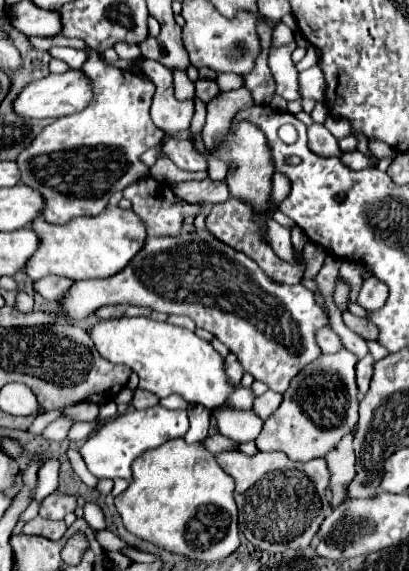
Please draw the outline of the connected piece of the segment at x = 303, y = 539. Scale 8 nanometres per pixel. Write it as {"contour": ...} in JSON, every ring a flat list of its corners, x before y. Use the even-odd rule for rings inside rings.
{"contour":[[231,450,217,456,217,462,223,470,235,480,235,502,239,508,239,530,245,538,265,552,285,552,285,550,301,550,307,548,325,520,325,510,329,508,325,490,329,486,331,474,327,470,325,458,315,458,309,462,293,462,281,452,257,452,255,456,245,456,239,450],[293,496,303,500,303,508,293,508]]}

